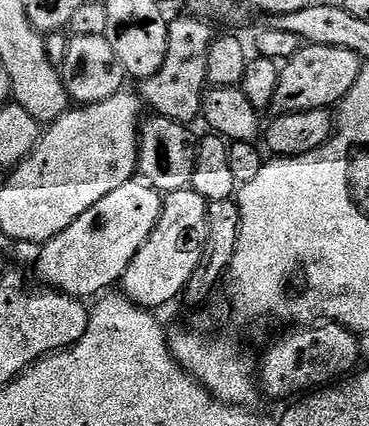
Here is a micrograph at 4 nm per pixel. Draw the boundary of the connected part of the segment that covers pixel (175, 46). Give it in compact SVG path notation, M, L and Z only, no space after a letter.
M172 18L168 24L168 47L166 60L154 76L139 83L138 97L153 115L169 118L175 122L192 124L195 118L201 117L204 108L204 95L208 86L208 61L210 46L214 41L213 23L203 18Z

